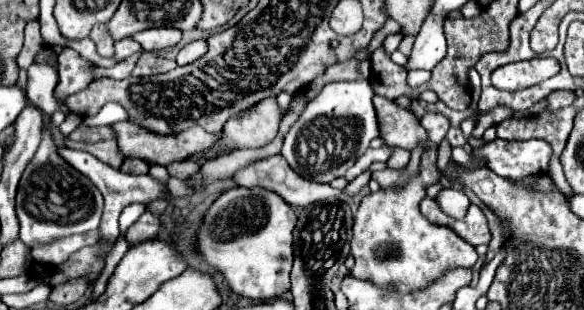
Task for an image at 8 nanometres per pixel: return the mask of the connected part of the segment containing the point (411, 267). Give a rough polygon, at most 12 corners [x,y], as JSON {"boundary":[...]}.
{"boundary":[[443,113],[405,185],[361,199],[345,273],[397,293],[469,269],[473,245],[419,211],[441,177]]}

